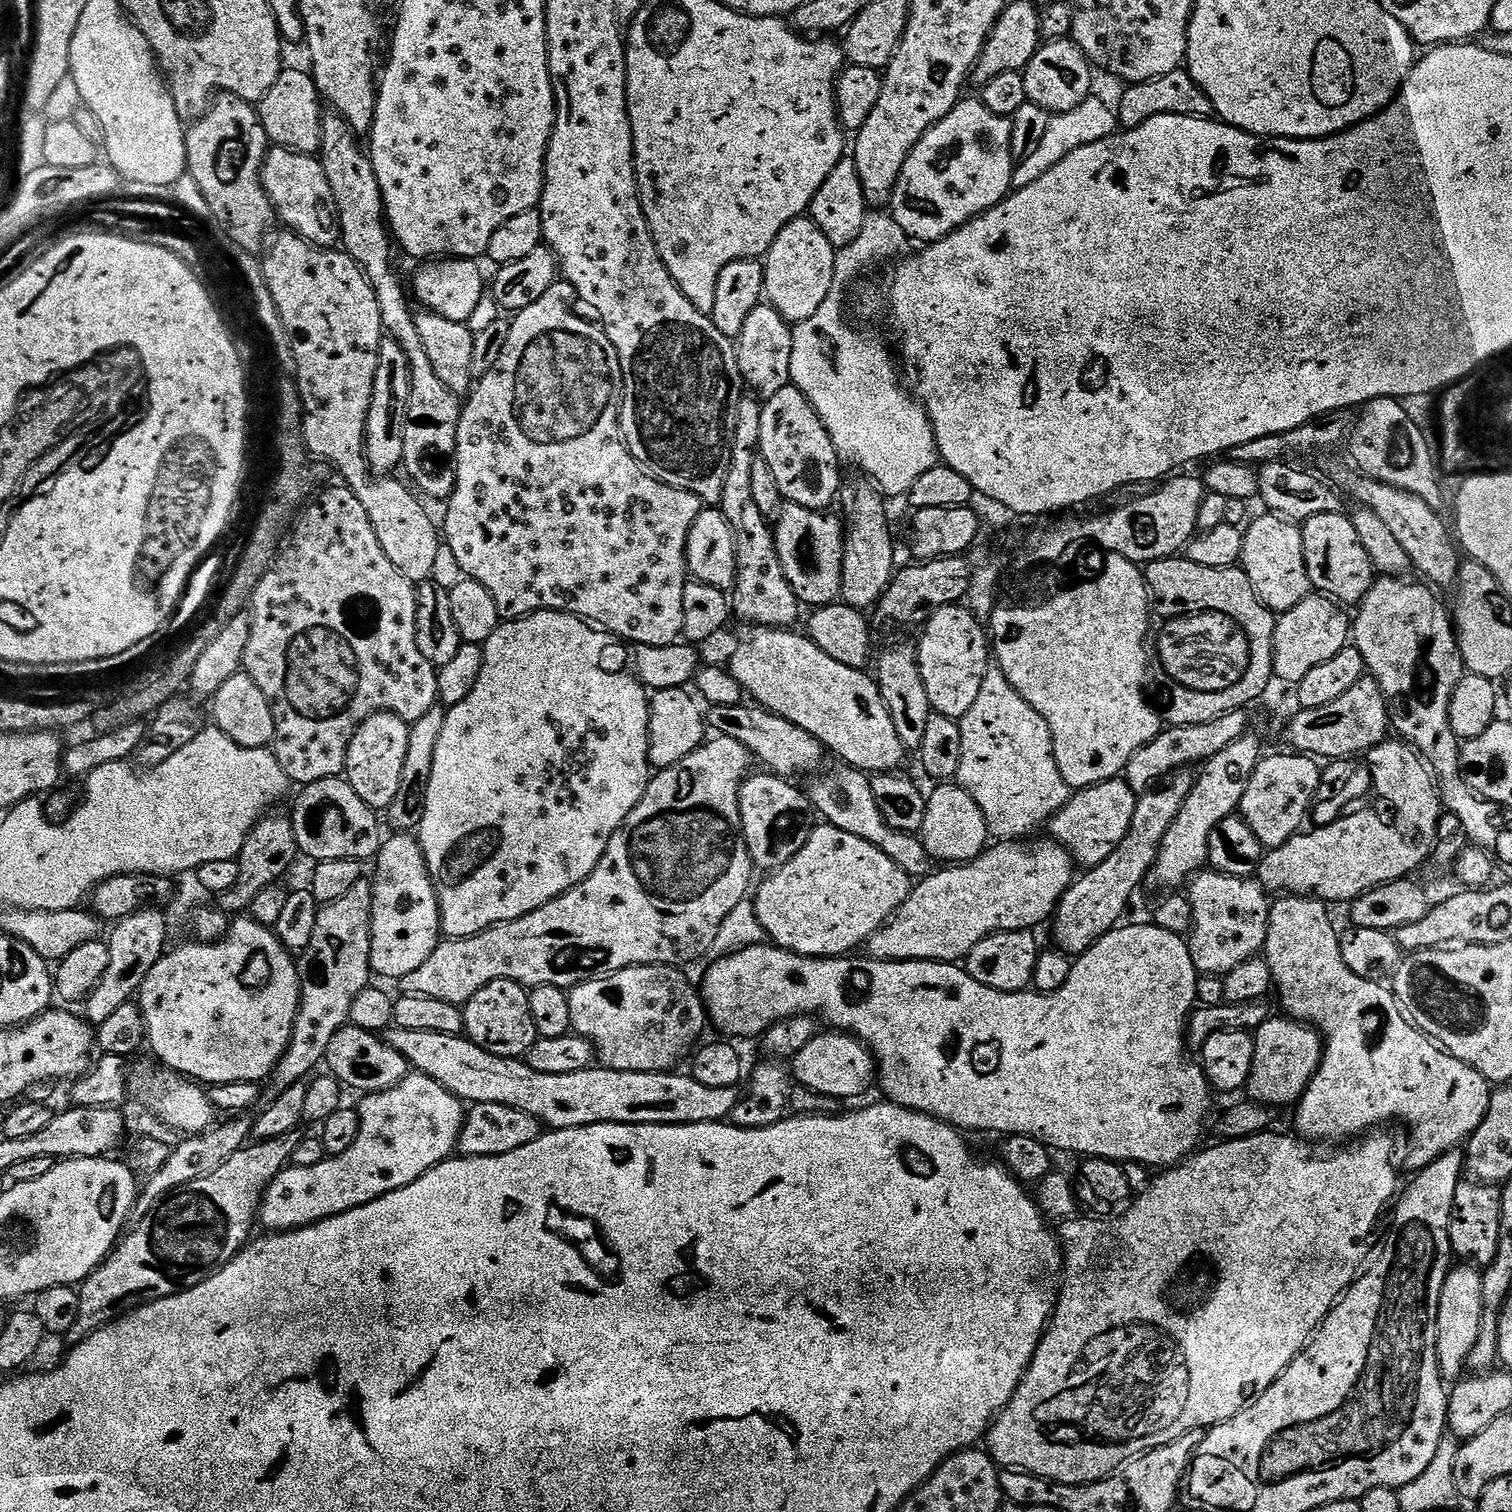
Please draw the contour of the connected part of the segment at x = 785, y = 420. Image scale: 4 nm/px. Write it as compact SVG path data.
M791 386L778 390L778 394L763 401L760 421L762 430L758 452L774 473L774 482L778 482L781 497L789 504L808 507L816 512L831 509L840 494L842 461L806 394Z

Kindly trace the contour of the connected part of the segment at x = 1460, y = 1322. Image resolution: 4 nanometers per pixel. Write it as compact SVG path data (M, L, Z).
M1460 1262L1449 1267L1448 1277L1442 1286L1442 1298L1438 1298L1438 1322L1436 1323L1436 1353L1440 1375L1445 1381L1456 1382L1465 1375L1468 1359L1480 1337L1484 1325L1484 1278L1479 1267Z

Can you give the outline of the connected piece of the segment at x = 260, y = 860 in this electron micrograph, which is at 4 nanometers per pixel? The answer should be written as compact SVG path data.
M265 815L250 830L238 857L240 869L238 870L236 884L230 886L230 890L219 893L218 907L226 913L247 913L251 909L254 897L261 890L266 890L266 886L283 881L282 878L287 874L288 867L295 862L296 856L298 857L291 819L287 815L272 815Z

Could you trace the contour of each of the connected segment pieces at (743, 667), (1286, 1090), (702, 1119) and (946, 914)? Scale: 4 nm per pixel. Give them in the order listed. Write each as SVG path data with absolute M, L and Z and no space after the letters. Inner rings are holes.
M756 626L749 632L752 633L737 646L732 656L730 671L759 707L767 708L776 716L786 718L786 722L809 732L831 755L833 752L841 756L847 767L865 774L894 772L901 767L899 764L903 762L906 750L898 738L898 730L894 730L894 718L890 718L880 688L867 671L834 662L830 654L823 652L807 635L799 636L796 630Z
M1273 1014L1256 1028L1254 1039L1254 1066L1246 1085L1246 1092L1252 1095L1249 1097L1273 1110L1279 1110L1283 1104L1295 1105L1306 1086L1310 1086L1324 1057L1324 1041L1320 1033L1287 1015Z
M393 1027L387 1033L387 1042L390 1046L402 1054L402 1058L406 1058L406 1062L415 1071L422 1073L423 1076L434 1078L434 1082L438 1082L450 1094L454 1094L459 1100L467 1102L469 1105L474 1104L505 1104L514 1110L522 1110L526 1114L530 1114L534 1118L538 1118L541 1125L547 1126L549 1129L558 1128L581 1128L582 1126L590 1126L591 1124L718 1124L727 1121L731 1117L734 1106L740 1101L741 1093L736 1088L711 1088L710 1086L702 1086L702 1082L698 1082L691 1074L679 1076L679 1071L671 1072L631 1072L630 1070L614 1070L603 1066L593 1066L586 1070L578 1070L578 1074L538 1074L538 1070L530 1070L530 1066L524 1063L523 1059L507 1060L501 1056L490 1054L486 1050L482 1050L477 1044L465 1038L463 1035L451 1036L450 1034L434 1034L433 1032L423 1032L422 1030L406 1030L405 1028Z
M1045 838L1045 840L1036 840L1033 844L1024 844L1028 842L996 842L985 848L983 854L978 858L968 861L966 864L959 866L944 866L939 870L933 871L931 874L923 877L919 881L920 884L909 891L906 902L902 902L902 906L892 915L892 919L888 923L883 924L872 937L869 938L866 945L866 952L873 960L938 960L941 962L960 962L967 957L969 950L978 942L982 942L987 936L993 936L995 932L1026 932L1029 930L1039 929L1039 924L1049 919L1055 913L1056 906L1060 902L1061 896L1071 886L1074 879L1074 861L1071 852L1067 848L1063 848L1058 841Z

